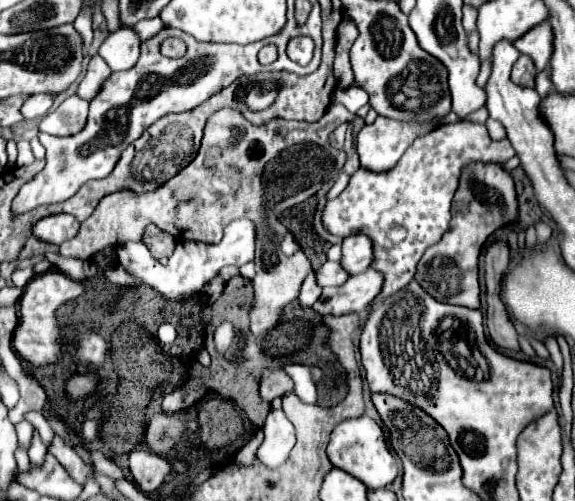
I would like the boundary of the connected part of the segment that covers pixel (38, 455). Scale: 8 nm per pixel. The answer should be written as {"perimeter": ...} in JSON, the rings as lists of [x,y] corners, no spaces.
{"perimeter":[[[35,430],[35,432],[33,432],[33,438],[31,438],[31,446],[29,446],[29,458],[31,458],[31,462],[35,462],[35,464],[43,462],[45,452],[47,452],[47,448],[45,448],[45,444],[41,442],[39,430]]]}

